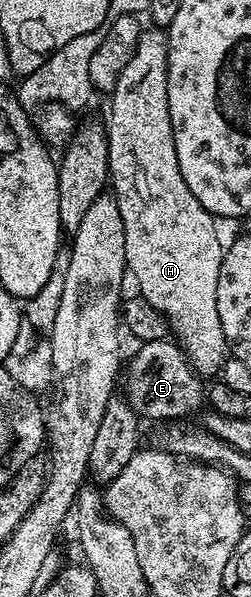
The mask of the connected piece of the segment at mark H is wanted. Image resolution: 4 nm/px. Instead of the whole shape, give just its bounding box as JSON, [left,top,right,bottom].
[106,30,228,376]

